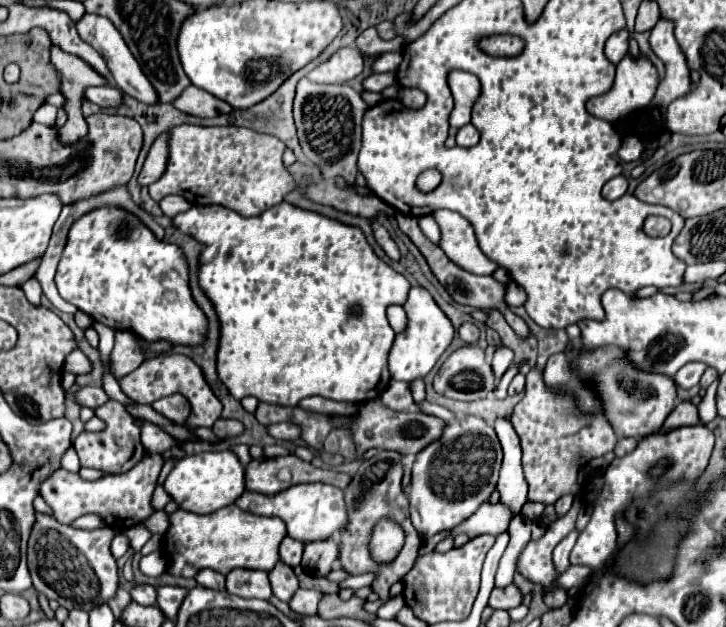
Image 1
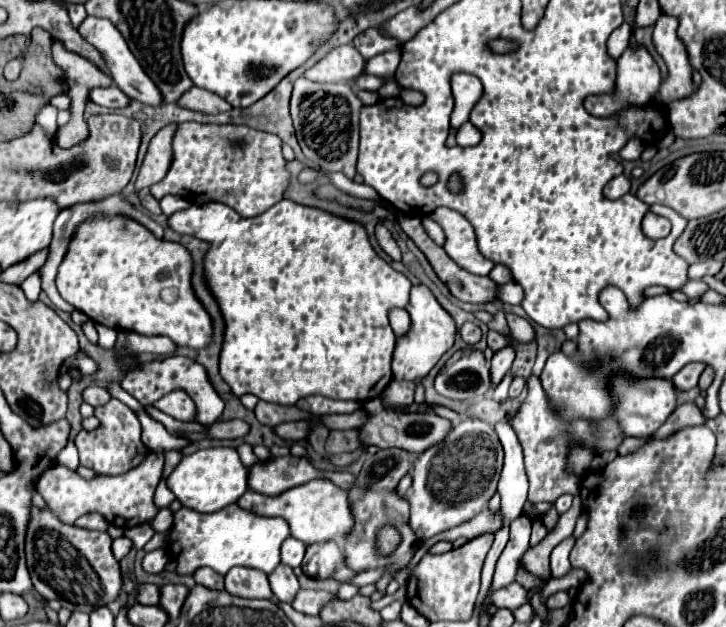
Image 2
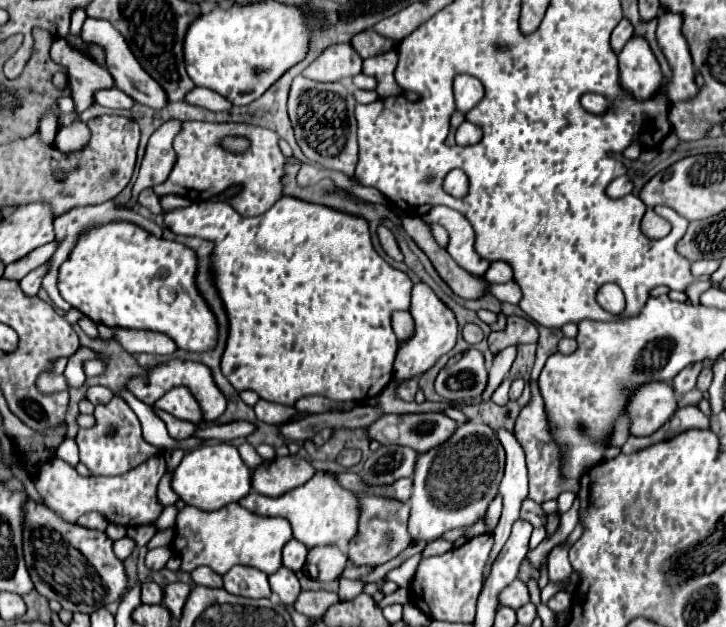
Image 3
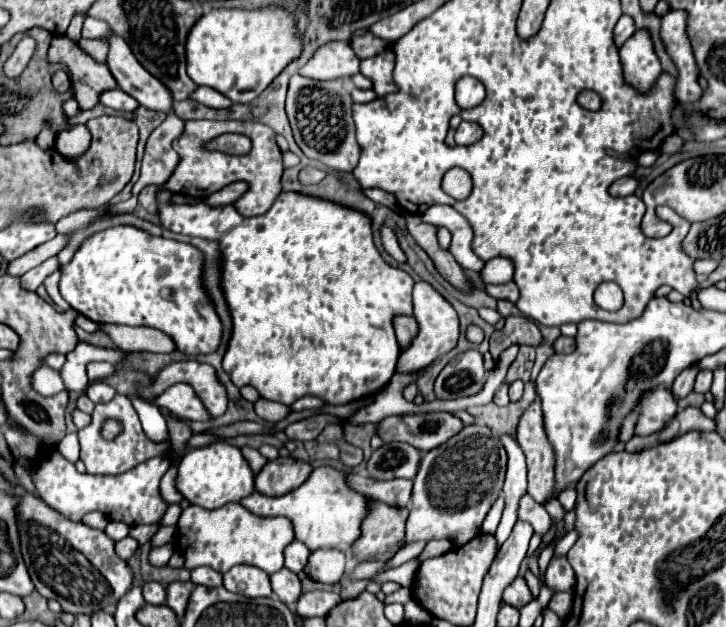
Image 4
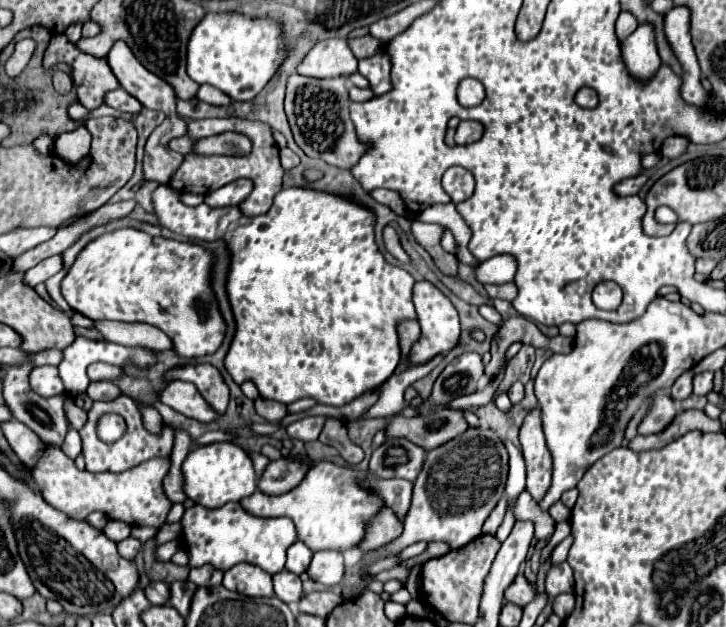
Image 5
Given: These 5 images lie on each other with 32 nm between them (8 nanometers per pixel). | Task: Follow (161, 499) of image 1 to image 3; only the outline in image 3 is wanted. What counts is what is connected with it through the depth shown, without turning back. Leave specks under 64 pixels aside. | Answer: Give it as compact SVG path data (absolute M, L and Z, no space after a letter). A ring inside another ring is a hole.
M166 474L166 476L160 480L160 484L158 484L158 502L160 502L162 506L170 506L170 504L174 504L174 502L178 500L178 496L174 494L174 490L170 488L170 476L172 476L172 474Z

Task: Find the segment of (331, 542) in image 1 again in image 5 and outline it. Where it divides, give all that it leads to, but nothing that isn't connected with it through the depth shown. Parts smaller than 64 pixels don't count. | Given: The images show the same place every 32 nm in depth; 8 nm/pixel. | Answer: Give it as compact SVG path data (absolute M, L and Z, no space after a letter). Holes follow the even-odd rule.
M336 550L314 552L312 562L310 562L306 574L314 582L320 582L320 584L326 584L326 586L340 584L342 576L344 576L344 558L342 558L342 552L336 552Z

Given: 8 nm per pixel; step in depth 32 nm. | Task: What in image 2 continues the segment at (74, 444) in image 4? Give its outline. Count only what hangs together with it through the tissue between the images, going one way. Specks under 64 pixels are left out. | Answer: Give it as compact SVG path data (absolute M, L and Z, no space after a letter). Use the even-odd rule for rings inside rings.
M68 442L68 448L64 448L64 452L60 452L60 464L64 464L70 470L78 468L78 450L72 442Z

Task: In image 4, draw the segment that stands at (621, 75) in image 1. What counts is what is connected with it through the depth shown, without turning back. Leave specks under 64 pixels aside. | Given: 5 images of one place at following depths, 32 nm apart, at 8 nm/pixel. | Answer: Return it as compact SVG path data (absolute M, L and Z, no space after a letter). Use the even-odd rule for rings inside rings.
M636 30L620 48L620 56L624 66L624 82L634 90L646 94L662 74L648 32ZM582 92L582 94L578 96L578 104L580 104L582 108L586 108L586 110L596 112L596 110L602 108L602 98L600 98L596 92Z

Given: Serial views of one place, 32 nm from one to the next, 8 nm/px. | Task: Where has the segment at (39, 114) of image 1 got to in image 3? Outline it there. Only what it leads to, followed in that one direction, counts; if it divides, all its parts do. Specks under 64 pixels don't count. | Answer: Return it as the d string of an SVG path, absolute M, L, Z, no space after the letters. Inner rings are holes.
M48 110L42 118L40 118L40 134L42 134L42 140L46 144L52 144L54 142L54 136L58 132L58 122L56 122L56 116L52 110Z

